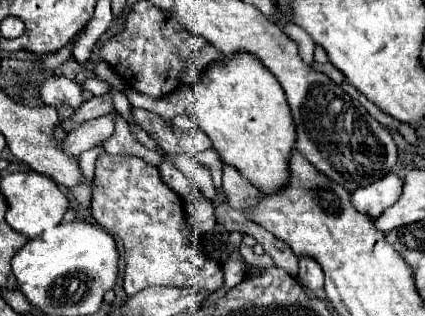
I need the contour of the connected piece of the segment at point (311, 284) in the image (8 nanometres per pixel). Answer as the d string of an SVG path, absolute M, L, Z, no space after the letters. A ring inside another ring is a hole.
M298 258L298 274L302 284L306 286L306 290L316 292L320 288L324 288L324 274L322 268L318 266L318 262L314 262L314 258Z

